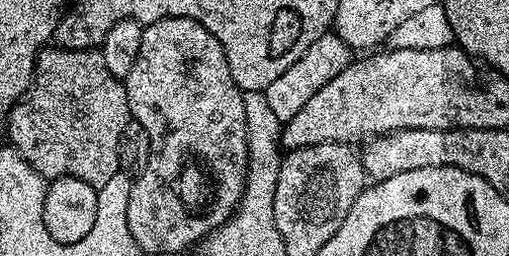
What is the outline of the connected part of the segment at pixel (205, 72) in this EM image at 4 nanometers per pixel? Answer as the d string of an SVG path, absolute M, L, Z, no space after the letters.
M170 17L162 21L154 21L143 28L138 57L126 78L126 86L128 110L131 118L135 122L137 119L137 124L141 128L152 127L152 123L156 123L156 131L164 131L160 123L172 123L174 127L179 128L180 139L186 139L188 134L194 135L194 142L203 151L203 162L209 172L220 167L222 171L226 169L226 175L230 173L230 195L226 195L226 207L215 206L220 201L222 181L218 173L210 173L210 202L207 206L212 211L212 215L208 215L208 219L212 219L212 224L219 227L232 216L236 206L240 204L248 172L246 108L242 105L244 92L230 73L230 65L226 61L226 53L222 45L218 45L215 37L193 19Z

